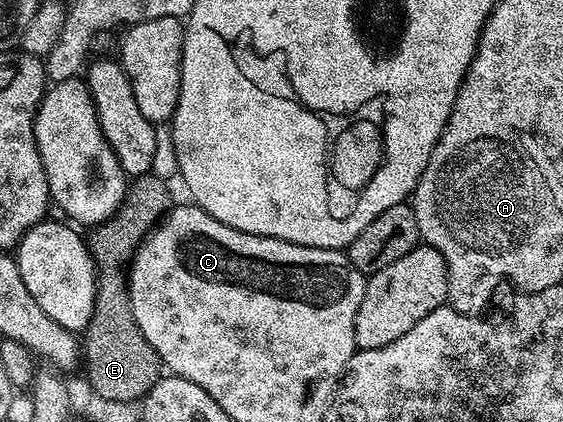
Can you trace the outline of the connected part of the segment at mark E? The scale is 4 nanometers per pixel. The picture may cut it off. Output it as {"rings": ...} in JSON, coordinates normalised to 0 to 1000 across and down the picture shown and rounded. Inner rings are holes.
{"rings":[[[277,412],[233,422],[211,500],[194,521],[167,538],[153,566],[169,618],[169,727],[155,780],[144,791],[144,839],[155,848],[155,905],[171,945],[245,955],[286,893],[279,834],[258,806],[233,727],[229,633],[254,566],[281,538],[307,486],[304,450]]]}

